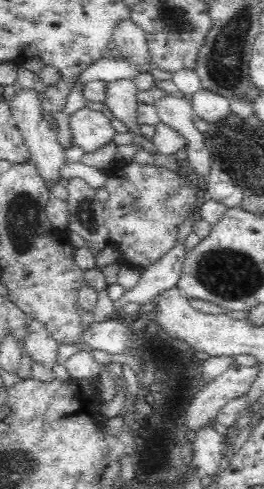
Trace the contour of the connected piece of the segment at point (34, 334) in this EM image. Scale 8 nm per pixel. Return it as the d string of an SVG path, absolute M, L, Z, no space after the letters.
M30 319L28 335L23 340L22 351L25 351L35 363L52 368L59 357L59 342L47 332L39 321Z

